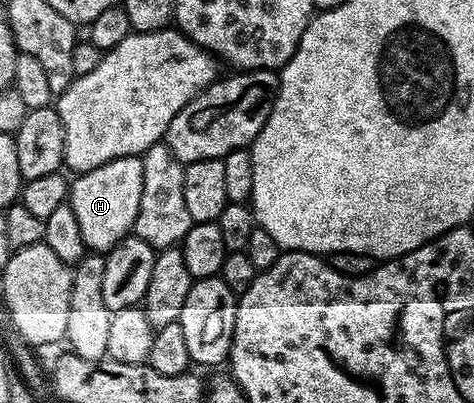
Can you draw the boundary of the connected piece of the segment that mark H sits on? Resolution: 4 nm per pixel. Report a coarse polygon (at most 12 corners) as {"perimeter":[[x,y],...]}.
{"perimeter":[[116,158],[73,177],[82,241],[105,254],[131,235],[144,170]]}

